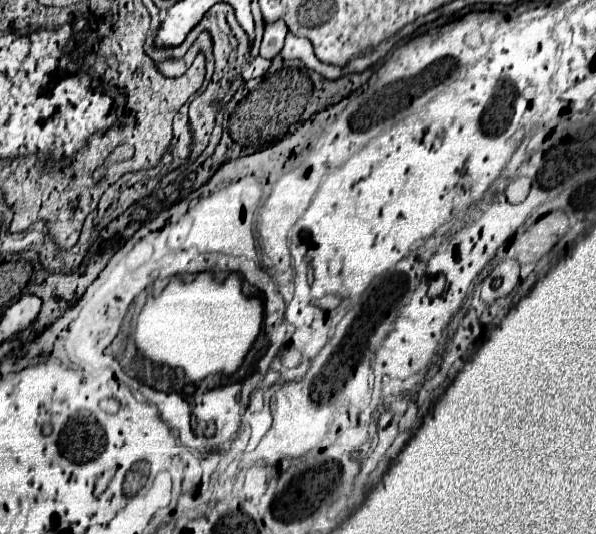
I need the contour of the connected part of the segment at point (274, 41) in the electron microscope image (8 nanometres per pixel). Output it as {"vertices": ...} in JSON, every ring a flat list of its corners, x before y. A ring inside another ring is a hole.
{"vertices":[[277,20,277,22,273,22,273,24,267,24,267,26,265,26,265,34,263,34,263,42,261,42,261,52,259,52,259,54,261,54,263,58,267,58,267,60,275,58,275,56,281,52,287,34,289,34,289,28,287,28,287,24,285,24,283,20]]}

